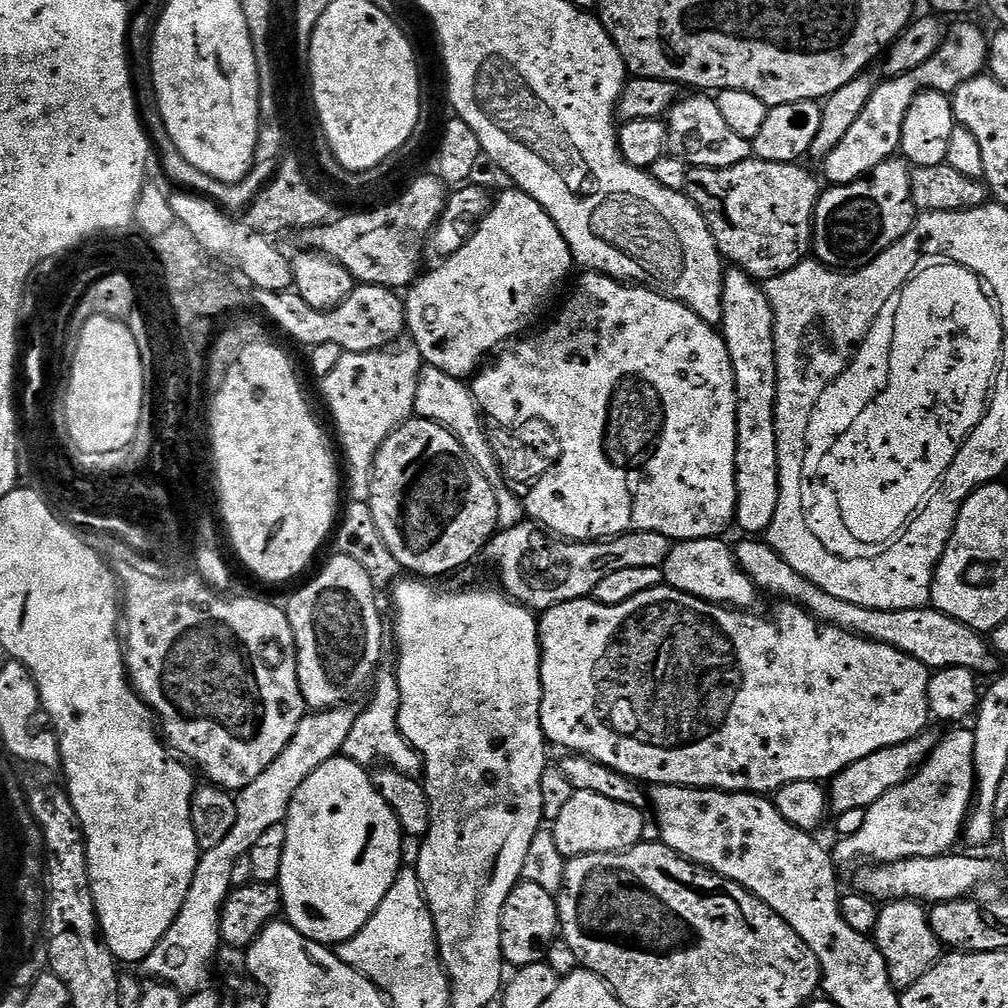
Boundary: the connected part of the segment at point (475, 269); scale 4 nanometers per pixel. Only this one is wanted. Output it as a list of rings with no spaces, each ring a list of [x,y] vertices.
[[[519,190],[511,191],[512,192],[502,193],[500,197],[497,195],[495,199],[493,199],[492,208],[488,212],[488,217],[476,227],[476,233],[464,243],[462,250],[458,250],[453,256],[447,257],[443,262],[437,263],[440,265],[438,265],[433,272],[425,271],[406,292],[406,332],[412,343],[415,344],[416,349],[420,351],[421,361],[423,361],[427,367],[442,370],[446,374],[450,374],[459,380],[471,377],[473,373],[485,363],[484,355],[486,355],[487,352],[493,351],[492,353],[495,353],[497,349],[507,345],[513,338],[527,333],[529,331],[528,323],[551,302],[552,295],[563,286],[564,279],[571,274],[572,268],[574,269],[572,252],[568,249],[568,243],[562,238],[558,226],[550,218],[550,214],[546,214],[546,210],[542,210],[542,206],[538,206],[538,202],[534,202],[534,198],[530,198],[525,192]]]

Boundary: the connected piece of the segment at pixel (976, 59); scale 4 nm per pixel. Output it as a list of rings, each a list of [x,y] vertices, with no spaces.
[[[956,22],[953,28],[947,29],[938,50],[918,70],[914,70],[905,76],[893,76],[885,79],[885,84],[877,83],[872,89],[870,98],[850,126],[850,131],[830,150],[830,154],[823,160],[823,179],[829,185],[852,184],[861,180],[872,172],[882,162],[893,159],[900,152],[900,139],[902,138],[902,122],[914,102],[914,98],[920,92],[943,92],[951,94],[962,86],[962,82],[970,82],[974,77],[985,71],[988,63],[989,37],[976,24],[964,24],[968,22]]]

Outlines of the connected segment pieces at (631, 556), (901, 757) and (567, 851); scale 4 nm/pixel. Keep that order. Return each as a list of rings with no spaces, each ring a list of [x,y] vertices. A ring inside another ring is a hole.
[[[525,522],[513,528],[497,531],[496,535],[488,541],[486,556],[489,556],[500,567],[501,585],[499,584],[499,587],[516,603],[523,604],[525,608],[533,609],[537,613],[542,613],[547,608],[553,608],[562,602],[591,597],[594,586],[598,586],[598,582],[602,582],[602,578],[606,578],[606,574],[614,574],[614,570],[663,569],[666,554],[670,554],[673,543],[668,536],[650,530],[627,532],[607,540],[577,542],[554,536],[535,522]]]
[[[932,731],[919,732],[917,736],[898,746],[886,746],[882,750],[874,750],[874,754],[866,754],[866,758],[843,768],[830,781],[831,811],[836,816],[841,816],[846,814],[846,810],[867,809],[874,802],[878,802],[878,798],[882,798],[882,794],[894,790],[894,786],[906,782],[940,744],[941,733]]]
[[[575,791],[551,825],[554,842],[564,857],[603,852],[625,852],[644,840],[646,816],[634,806],[619,804],[600,794]]]

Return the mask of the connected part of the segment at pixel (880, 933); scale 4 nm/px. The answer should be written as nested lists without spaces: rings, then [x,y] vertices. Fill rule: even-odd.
[[[893,900],[885,903],[878,914],[874,939],[882,958],[886,958],[890,982],[897,990],[914,986],[940,961],[942,945],[930,926],[928,914],[929,909],[919,900]]]

